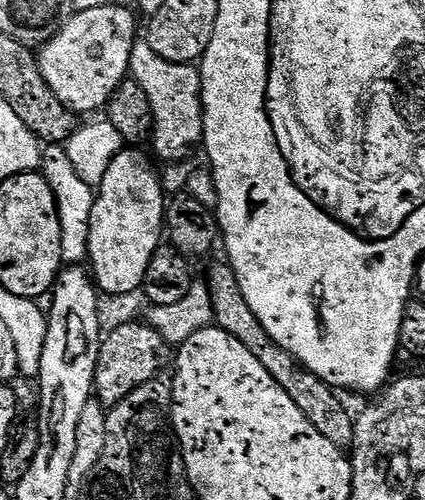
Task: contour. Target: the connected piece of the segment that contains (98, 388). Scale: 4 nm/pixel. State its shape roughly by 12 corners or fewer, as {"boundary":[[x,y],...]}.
{"boundary":[[146,322],[102,341],[94,396],[107,410],[159,375],[166,340]]}

